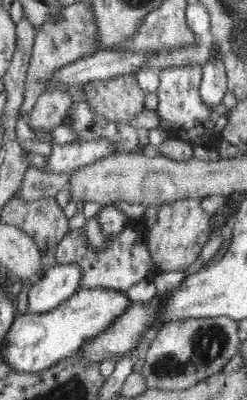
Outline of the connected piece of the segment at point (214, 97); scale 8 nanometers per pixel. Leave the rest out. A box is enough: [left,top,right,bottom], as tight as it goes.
[199,41,227,107]

